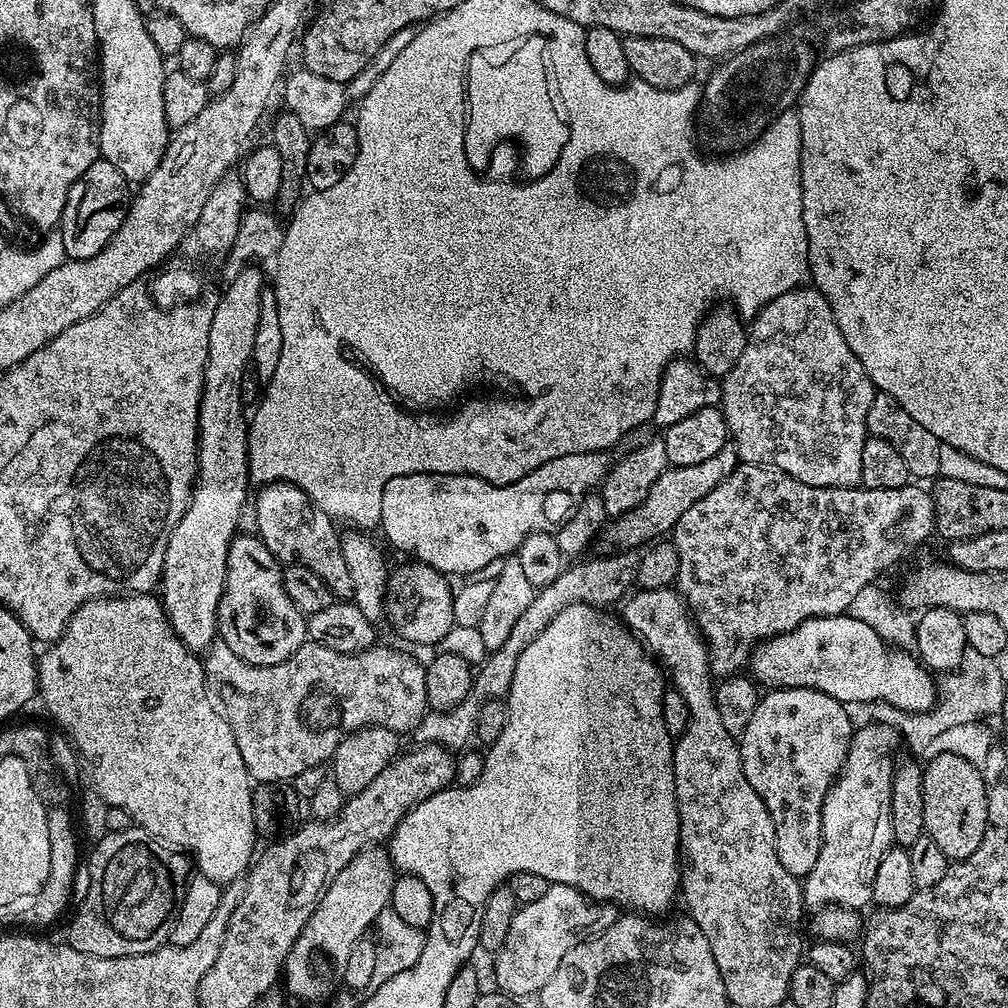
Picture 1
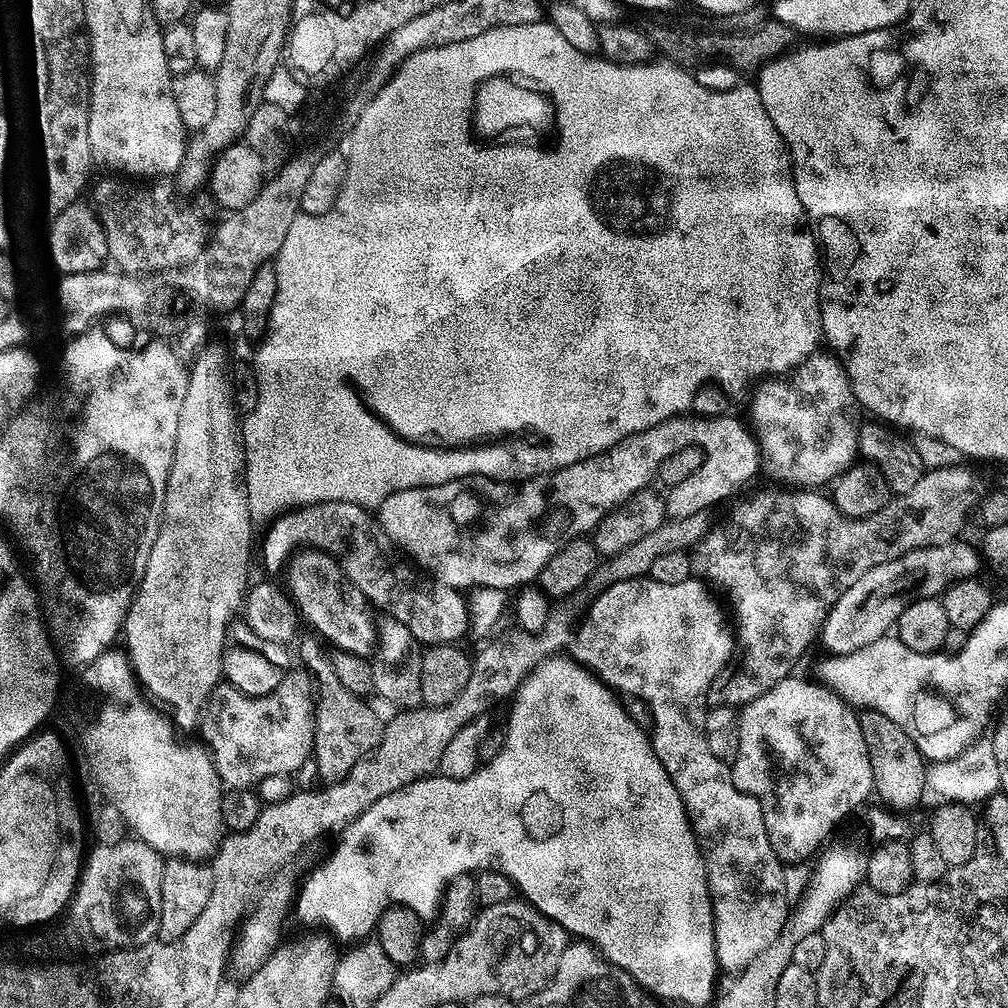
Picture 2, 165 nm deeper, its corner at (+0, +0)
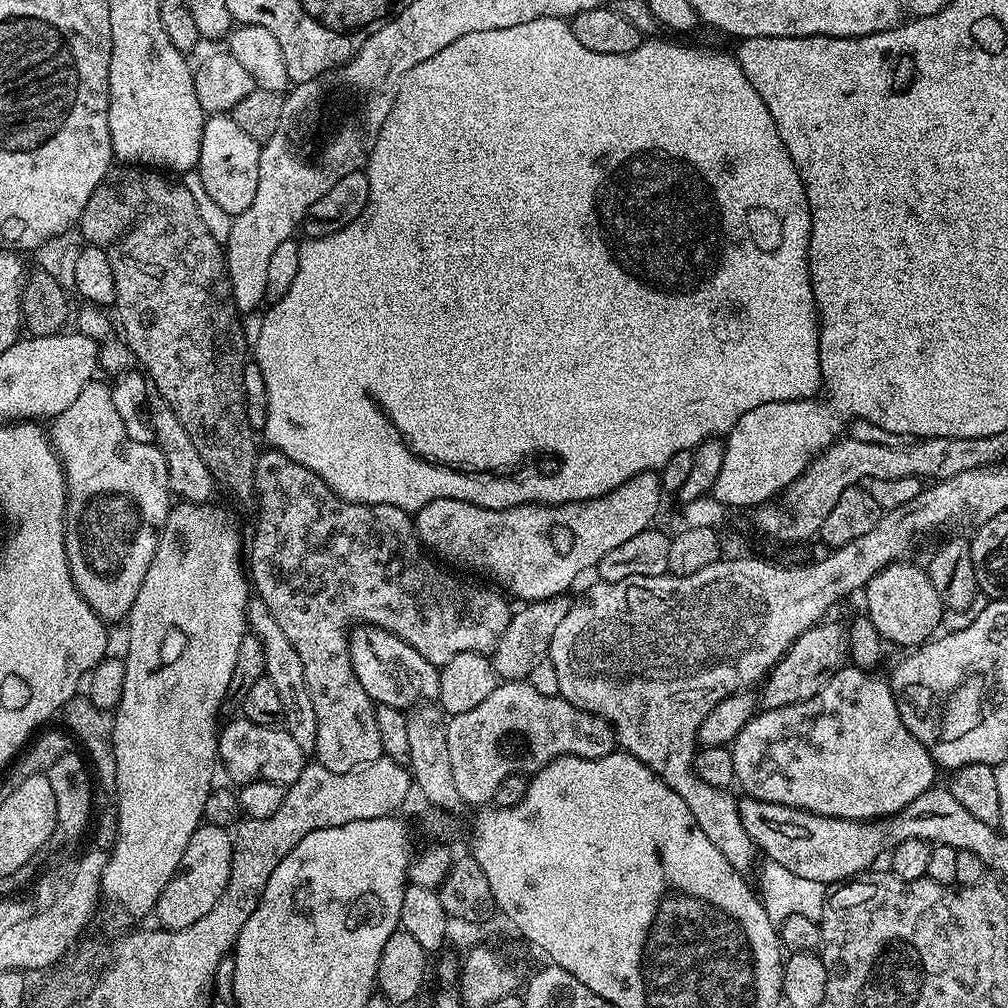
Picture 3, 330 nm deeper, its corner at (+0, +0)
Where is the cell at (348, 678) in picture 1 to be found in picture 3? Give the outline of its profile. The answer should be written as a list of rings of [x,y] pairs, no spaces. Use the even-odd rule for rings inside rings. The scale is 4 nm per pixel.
[[[243,718],[232,720],[221,727],[218,732],[218,760],[222,772],[233,780],[233,785],[249,784],[250,782],[274,782],[290,785],[302,774],[306,763],[306,754],[298,748],[283,727],[258,726],[258,722],[250,722]]]

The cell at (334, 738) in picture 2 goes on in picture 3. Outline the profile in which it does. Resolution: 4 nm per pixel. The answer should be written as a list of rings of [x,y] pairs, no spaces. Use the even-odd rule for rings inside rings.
[[[264,450],[259,453],[256,457],[256,469],[254,470],[254,482],[256,483],[256,495],[255,499],[257,501],[260,500],[260,509],[256,512],[256,533],[252,536],[252,568],[250,564],[250,584],[251,587],[255,590],[255,593],[259,596],[259,598],[270,608],[270,613],[273,614],[275,621],[278,622],[279,626],[282,626],[283,633],[286,634],[288,638],[290,638],[291,645],[294,646],[295,650],[297,650],[299,655],[299,660],[302,661],[303,673],[306,678],[306,689],[310,692],[310,699],[314,702],[314,711],[315,717],[317,718],[317,744],[316,749],[314,751],[315,759],[318,763],[321,764],[326,770],[330,770],[331,772],[352,772],[355,768],[360,768],[363,764],[369,764],[370,762],[374,762],[375,760],[380,759],[381,756],[384,755],[384,751],[382,750],[382,738],[378,738],[378,722],[376,721],[376,710],[373,705],[371,698],[366,694],[366,690],[362,690],[362,682],[358,682],[358,678],[354,674],[354,666],[350,662],[350,650],[348,649],[348,634],[350,631],[350,623],[348,624],[348,620],[356,620],[352,622],[363,622],[365,624],[375,624],[377,628],[384,628],[388,632],[393,632],[395,636],[398,638],[402,638],[407,642],[410,646],[414,646],[414,650],[418,650],[419,652],[423,652],[425,656],[429,658],[437,658],[436,656],[440,656],[439,659],[441,661],[449,660],[450,658],[454,658],[454,654],[466,654],[467,652],[483,652],[485,654],[491,653],[492,649],[496,647],[496,643],[502,638],[502,634],[506,634],[506,626],[510,621],[512,621],[513,609],[511,607],[508,608],[509,601],[505,599],[503,595],[495,587],[487,586],[488,588],[483,588],[480,584],[467,584],[464,580],[459,580],[456,575],[451,571],[445,570],[429,553],[426,551],[424,543],[420,541],[420,536],[416,532],[416,521],[413,519],[409,513],[403,512],[401,508],[398,506],[390,506],[389,504],[355,504],[354,502],[350,502],[349,500],[342,499],[338,494],[334,494],[330,490],[330,486],[326,486],[326,482],[322,482],[322,478],[318,478],[318,474],[314,474],[314,470],[310,470],[306,466],[302,466],[298,462],[294,462],[290,458],[286,458],[286,454],[282,454],[281,452],[275,450]]]

